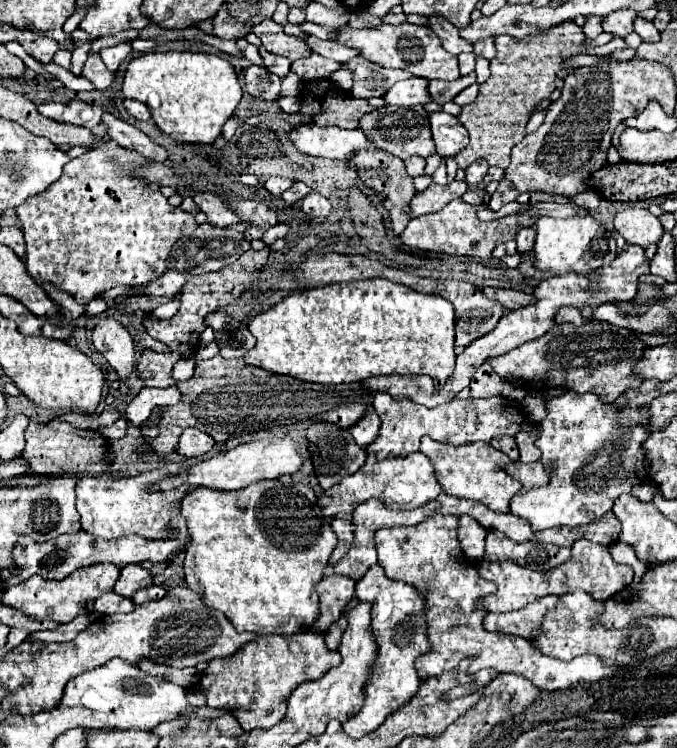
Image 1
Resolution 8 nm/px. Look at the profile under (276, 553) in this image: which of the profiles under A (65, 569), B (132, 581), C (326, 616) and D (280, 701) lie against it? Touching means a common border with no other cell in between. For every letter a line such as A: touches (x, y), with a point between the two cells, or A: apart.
A: touches (186, 526)
B: apart
C: touches (318, 599)
D: touches (283, 636)

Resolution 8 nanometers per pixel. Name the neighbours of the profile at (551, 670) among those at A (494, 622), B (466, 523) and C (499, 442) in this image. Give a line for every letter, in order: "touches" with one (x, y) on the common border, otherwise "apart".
A: touches (502, 632)
B: touches (460, 544)
C: apart

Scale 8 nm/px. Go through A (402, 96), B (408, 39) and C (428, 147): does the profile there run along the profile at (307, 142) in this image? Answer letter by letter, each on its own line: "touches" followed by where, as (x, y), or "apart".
A: apart
B: apart
C: touches (364, 133)

